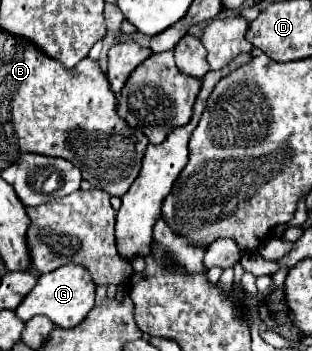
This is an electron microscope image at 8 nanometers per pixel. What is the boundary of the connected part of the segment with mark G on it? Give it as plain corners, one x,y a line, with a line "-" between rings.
66,265
60,267
52,273
40,275
36,287
24,297
24,301
16,307
16,315
22,321
32,319
34,315
46,315
56,327
62,329
70,329
74,325
78,325
94,307
94,291
96,285
90,277
90,271
86,271
86,267
82,265

